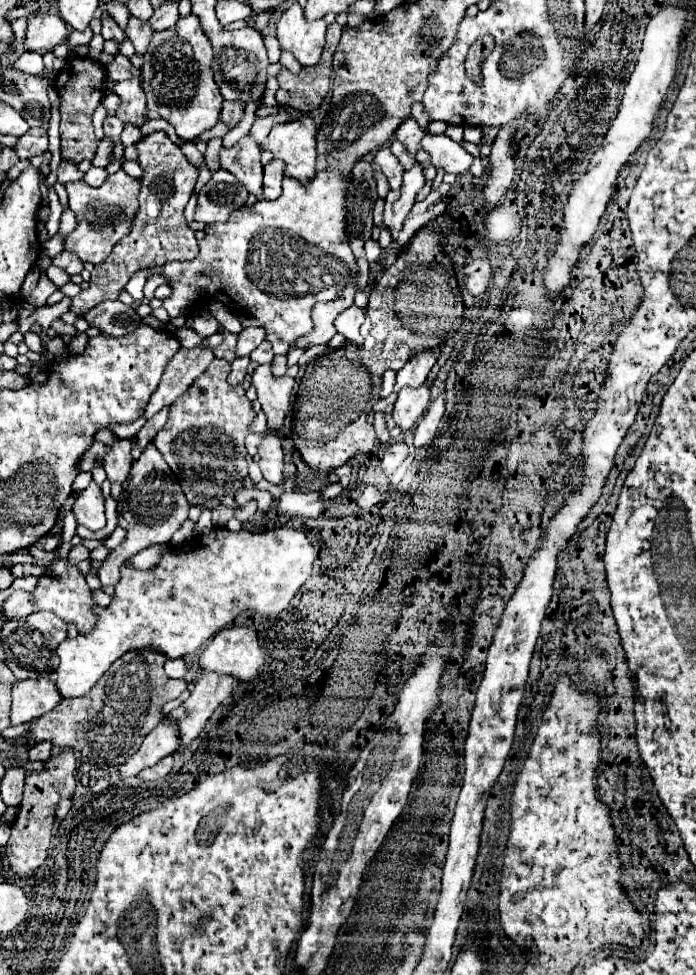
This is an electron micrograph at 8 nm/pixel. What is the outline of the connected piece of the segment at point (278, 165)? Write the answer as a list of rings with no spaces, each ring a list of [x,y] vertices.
[[[270,160],[264,166],[264,198],[274,200],[282,192],[282,180],[284,180],[284,164],[282,160]]]

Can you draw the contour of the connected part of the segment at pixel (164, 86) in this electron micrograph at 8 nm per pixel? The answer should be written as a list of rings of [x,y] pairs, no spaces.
[[[194,14],[182,16],[176,26],[156,32],[144,54],[142,88],[148,110],[168,120],[182,140],[196,140],[202,132],[214,128],[220,118],[222,94],[212,78],[210,62],[212,46]]]

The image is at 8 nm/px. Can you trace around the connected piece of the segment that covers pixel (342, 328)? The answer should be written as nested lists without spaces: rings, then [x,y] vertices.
[[[354,304],[354,306],[350,306],[348,310],[344,310],[344,312],[338,316],[338,320],[334,322],[334,326],[336,326],[336,330],[338,330],[348,342],[362,344],[364,340],[362,340],[362,336],[360,336],[360,326],[362,326],[364,318],[366,318],[366,316],[364,316],[364,310]]]

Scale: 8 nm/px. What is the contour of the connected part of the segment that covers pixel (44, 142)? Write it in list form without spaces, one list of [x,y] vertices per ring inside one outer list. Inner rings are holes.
[[[30,128],[22,138],[18,138],[18,142],[14,144],[14,152],[26,160],[32,158],[36,154],[42,154],[48,150],[48,136],[42,128]]]

